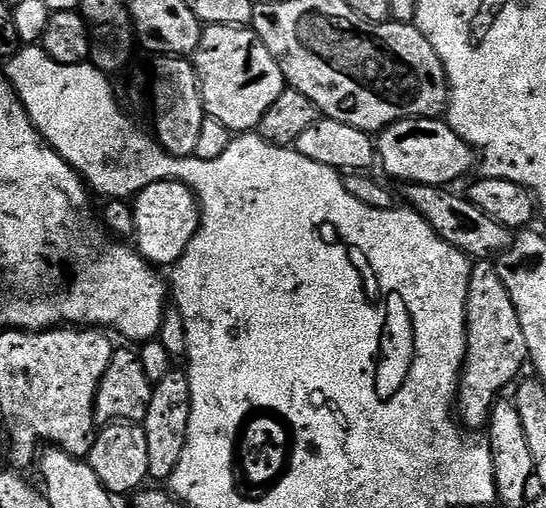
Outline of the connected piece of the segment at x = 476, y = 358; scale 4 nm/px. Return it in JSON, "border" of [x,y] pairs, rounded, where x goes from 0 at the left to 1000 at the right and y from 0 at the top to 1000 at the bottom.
{"border":[[[901,518],[866,520],[866,537],[859,549],[852,640],[855,691],[852,719],[844,722],[833,795],[853,844],[886,844],[896,833],[905,795],[923,774],[918,770],[956,738],[954,722],[963,722],[969,707],[965,673],[958,667],[958,642],[951,642],[951,618],[943,618],[943,594],[936,594],[936,579],[929,579],[929,563],[921,563],[921,547],[914,547],[910,530]]]}

